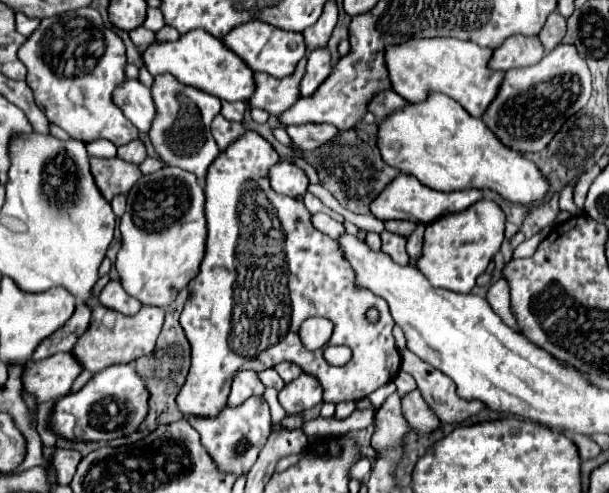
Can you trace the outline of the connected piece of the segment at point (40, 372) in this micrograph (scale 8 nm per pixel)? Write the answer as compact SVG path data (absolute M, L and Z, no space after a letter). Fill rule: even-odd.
M53 354L39 362L29 360L21 374L23 392L31 394L37 404L63 398L69 394L81 372L81 364L73 358L73 354Z

